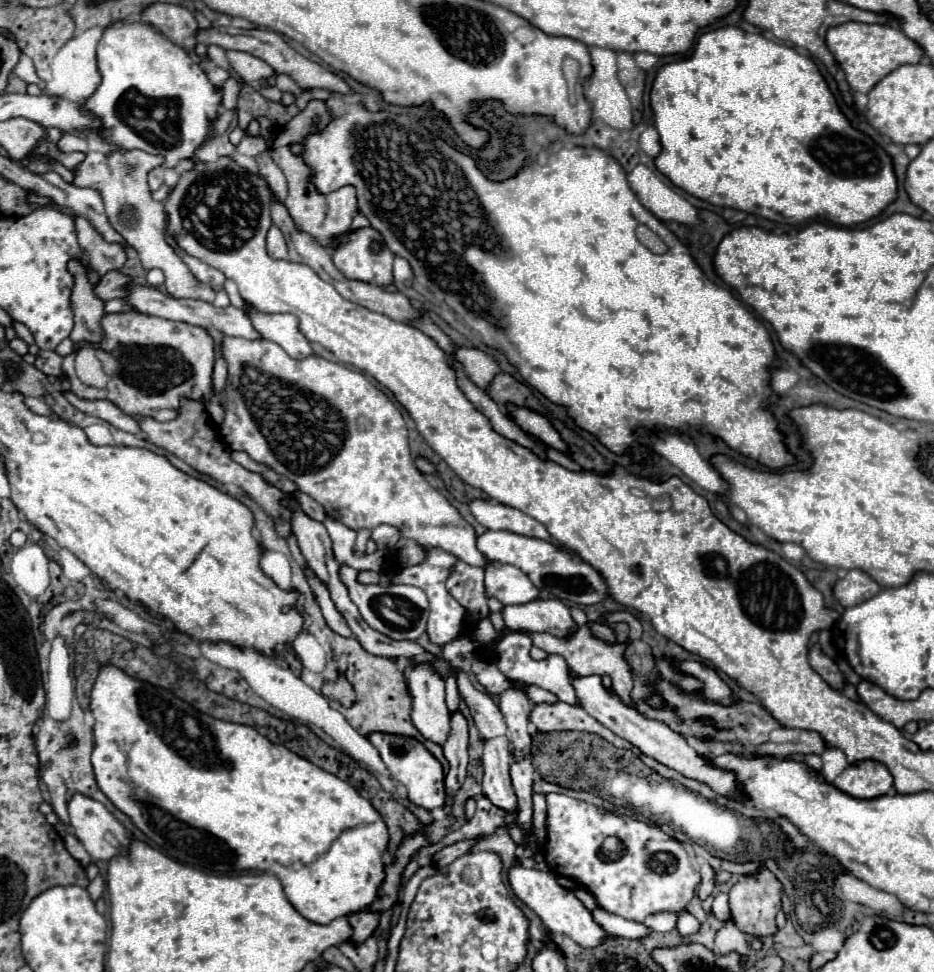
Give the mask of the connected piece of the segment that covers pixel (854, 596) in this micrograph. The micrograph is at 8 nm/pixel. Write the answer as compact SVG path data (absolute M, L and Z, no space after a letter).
M852 569L844 579L838 579L834 585L834 599L842 607L858 605L870 597L880 593L880 585L864 571Z

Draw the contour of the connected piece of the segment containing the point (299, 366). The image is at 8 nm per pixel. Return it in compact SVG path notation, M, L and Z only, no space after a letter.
M226 337L222 343L222 353L224 359L228 363L228 383L224 387L226 393L226 415L224 421L220 425L220 435L224 439L224 443L234 449L234 451L246 451L254 461L264 463L268 467L272 467L276 473L286 475L290 481L294 481L298 485L298 489L302 493L308 493L312 499L316 499L328 517L342 521L344 525L348 525L350 529L376 529L378 525L394 525L400 529L402 537L414 539L424 547L440 547L452 555L456 555L458 559L462 559L468 565L476 565L476 567L484 567L486 557L476 549L476 533L474 529L460 517L460 513L456 511L456 507L452 507L438 491L434 491L424 475L416 469L414 459L410 455L410 447L408 447L408 429L406 423L402 419L400 409L386 397L384 391L380 391L372 381L366 379L364 373L356 371L356 369L348 369L340 363L328 361L320 355L312 355L306 359L292 359L280 345L276 345L274 341L266 341L266 339L256 339L256 341L248 341L248 339L240 339L240 337Z

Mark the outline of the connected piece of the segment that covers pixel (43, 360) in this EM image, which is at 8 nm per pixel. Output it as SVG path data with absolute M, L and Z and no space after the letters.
M40 351L36 355L36 369L40 369L44 375L62 375L62 357L56 351Z

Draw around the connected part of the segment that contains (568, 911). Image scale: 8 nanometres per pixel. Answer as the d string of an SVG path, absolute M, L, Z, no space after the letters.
M516 865L510 869L508 877L510 877L510 887L514 889L516 897L522 899L542 919L542 923L546 925L550 933L568 935L572 941L576 941L584 949L594 949L596 945L600 945L600 941L604 941L604 937L608 937L608 933L604 933L604 929L596 925L592 913L584 907L584 903L572 891L558 885L552 873Z

